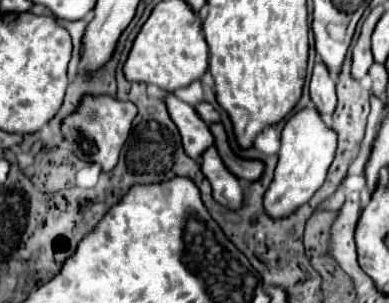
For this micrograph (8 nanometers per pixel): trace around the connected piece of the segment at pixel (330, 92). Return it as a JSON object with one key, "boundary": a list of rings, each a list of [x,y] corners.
{"boundary":[[[317,61],[313,67],[309,93],[311,93],[311,101],[315,103],[319,113],[329,119],[329,115],[333,115],[333,107],[337,103],[335,79],[333,79],[331,71],[325,67],[325,63],[321,63],[321,61]]]}

